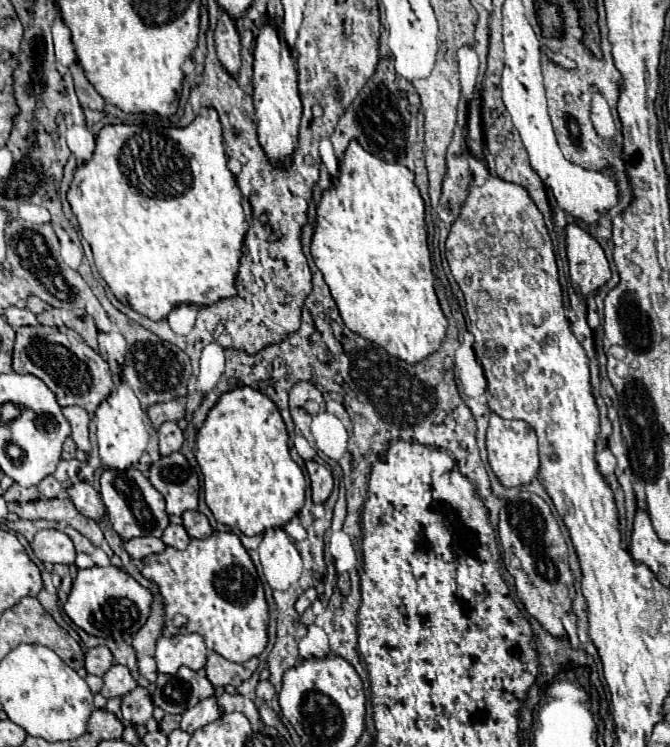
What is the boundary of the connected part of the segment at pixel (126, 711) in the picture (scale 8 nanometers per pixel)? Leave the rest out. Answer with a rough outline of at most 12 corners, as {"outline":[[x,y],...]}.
{"outline":[[145,687],[123,697],[121,715],[135,725],[153,717]]}

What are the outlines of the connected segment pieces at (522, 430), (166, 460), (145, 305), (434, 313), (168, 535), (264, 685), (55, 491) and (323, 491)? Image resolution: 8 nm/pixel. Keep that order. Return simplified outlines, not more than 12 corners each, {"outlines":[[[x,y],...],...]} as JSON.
{"outlines":[[[491,413],[487,457],[505,487],[539,471],[537,435]],[[181,453],[155,461],[149,481],[169,515],[197,509],[199,479]],[[213,107],[107,125],[67,193],[153,321],[237,295],[251,223]],[[351,141],[311,243],[345,325],[409,365],[447,333],[407,167]],[[169,525],[161,539],[165,545],[185,549],[189,535],[183,525]],[[259,681],[257,697],[271,701],[275,687],[269,681]],[[55,477],[39,483],[45,499],[67,497],[63,485]],[[305,463],[313,503],[325,503],[333,477],[325,465]]]}

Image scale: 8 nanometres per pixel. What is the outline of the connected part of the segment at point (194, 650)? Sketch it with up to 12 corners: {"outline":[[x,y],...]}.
{"outline":[[197,633],[163,635],[157,641],[159,673],[181,665],[199,671],[207,647]]}

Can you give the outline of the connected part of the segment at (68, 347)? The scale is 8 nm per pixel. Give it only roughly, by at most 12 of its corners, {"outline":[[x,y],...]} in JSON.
{"outline":[[21,327],[13,371],[61,407],[95,413],[113,389],[107,361],[55,327]]}

